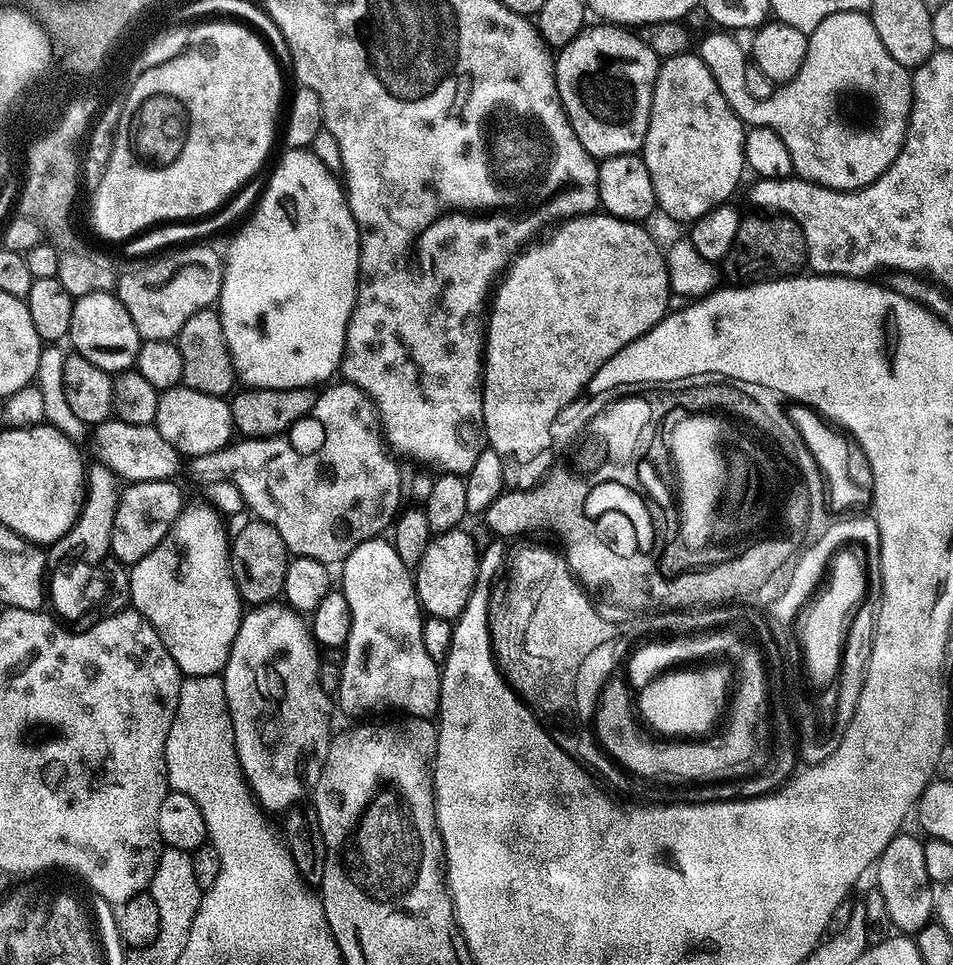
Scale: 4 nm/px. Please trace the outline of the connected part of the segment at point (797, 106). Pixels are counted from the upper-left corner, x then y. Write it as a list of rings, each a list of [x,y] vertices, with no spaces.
[[[867,11],[832,13],[814,31],[807,33],[806,62],[802,62],[802,70],[798,70],[792,80],[779,85],[768,100],[754,98],[754,94],[746,90],[750,56],[745,45],[743,48],[732,36],[735,35],[724,30],[709,31],[698,49],[700,61],[706,70],[710,70],[710,78],[718,82],[722,98],[730,102],[739,120],[754,128],[774,130],[774,134],[786,142],[793,173],[799,179],[839,192],[855,192],[875,182],[890,167],[902,150],[904,135],[908,132],[908,119],[912,113],[912,76],[909,69],[890,58],[890,50],[882,46],[882,38],[878,38],[878,30],[874,30],[874,22]]]

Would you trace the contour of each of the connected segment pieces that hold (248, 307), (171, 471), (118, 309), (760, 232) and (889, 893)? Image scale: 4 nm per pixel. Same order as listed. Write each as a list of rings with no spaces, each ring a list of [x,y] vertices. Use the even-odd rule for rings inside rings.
[[[288,148],[284,150],[284,153],[280,156],[280,161],[276,164],[276,169],[272,172],[272,177],[266,180],[266,183],[263,185],[263,192],[260,193],[259,200],[256,201],[255,207],[247,219],[239,225],[236,234],[237,236],[228,244],[228,256],[226,252],[226,259],[224,260],[224,281],[222,282],[222,290],[220,291],[218,311],[222,318],[222,334],[226,334],[226,346],[230,350],[230,358],[236,371],[237,381],[244,388],[273,388],[274,390],[282,390],[283,388],[312,388],[313,386],[317,386],[316,384],[321,383],[320,385],[323,385],[325,382],[331,381],[335,377],[332,375],[337,375],[340,372],[340,361],[344,358],[344,343],[347,341],[348,319],[356,305],[356,290],[360,282],[360,231],[354,222],[354,214],[350,210],[343,183],[338,179],[337,173],[331,172],[331,170],[324,166],[308,148]]]
[[[109,418],[103,423],[95,425],[91,433],[92,448],[96,451],[95,459],[114,473],[124,482],[150,482],[151,480],[170,480],[177,474],[182,457],[180,451],[151,424],[134,426],[130,422],[122,422],[115,418]]]
[[[112,292],[75,297],[67,339],[72,340],[76,347],[73,348],[75,355],[86,358],[86,362],[98,366],[98,370],[113,374],[127,372],[135,365],[142,343],[126,306],[122,306],[122,302]]]
[[[779,214],[745,215],[738,226],[738,238],[722,262],[722,272],[729,281],[743,286],[762,280],[778,280],[797,275],[805,267],[808,251],[800,227],[788,216]],[[801,267],[801,268],[800,268]]]
[[[901,834],[892,839],[886,850],[882,850],[874,865],[875,887],[882,894],[882,898],[886,898],[886,910],[890,910],[893,925],[904,934],[919,932],[934,916],[934,888],[926,874],[923,849],[921,837]]]

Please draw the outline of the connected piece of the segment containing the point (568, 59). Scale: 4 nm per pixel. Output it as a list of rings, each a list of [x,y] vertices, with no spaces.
[[[624,26],[600,27],[604,28],[585,27],[565,48],[559,49],[554,60],[556,89],[570,126],[574,126],[574,134],[578,134],[578,142],[582,142],[584,149],[593,158],[636,154],[644,146],[656,85],[656,71],[660,69],[661,61],[635,31]]]

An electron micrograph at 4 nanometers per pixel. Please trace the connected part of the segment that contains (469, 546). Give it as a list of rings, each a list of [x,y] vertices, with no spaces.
[[[463,527],[451,528],[449,532],[437,532],[422,554],[422,562],[414,570],[416,596],[420,607],[428,616],[446,618],[453,622],[466,610],[466,602],[476,584],[480,569],[481,549],[476,549],[476,540]]]

